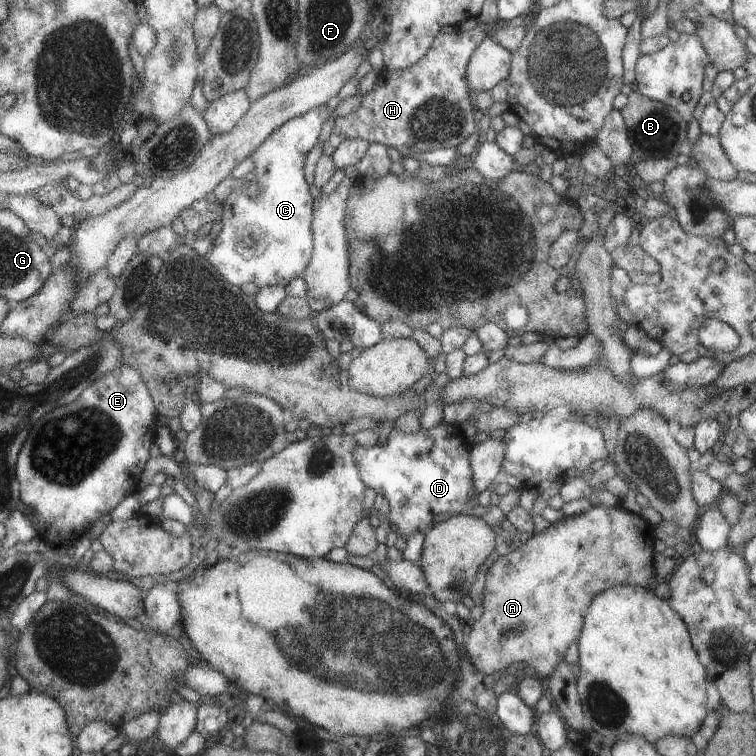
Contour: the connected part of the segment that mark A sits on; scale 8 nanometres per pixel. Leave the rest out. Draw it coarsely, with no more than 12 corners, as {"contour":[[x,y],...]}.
{"contour":[[593,505],[485,574],[464,646],[478,673],[544,681],[585,608],[651,590],[654,526]]}

